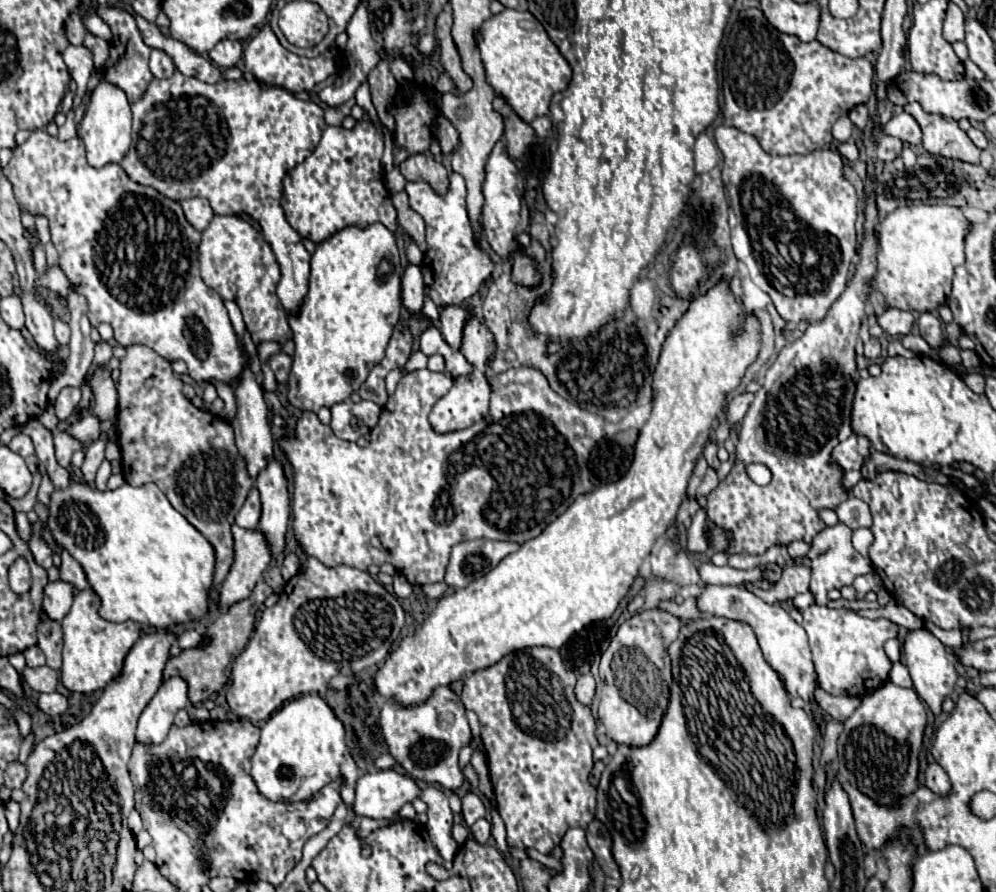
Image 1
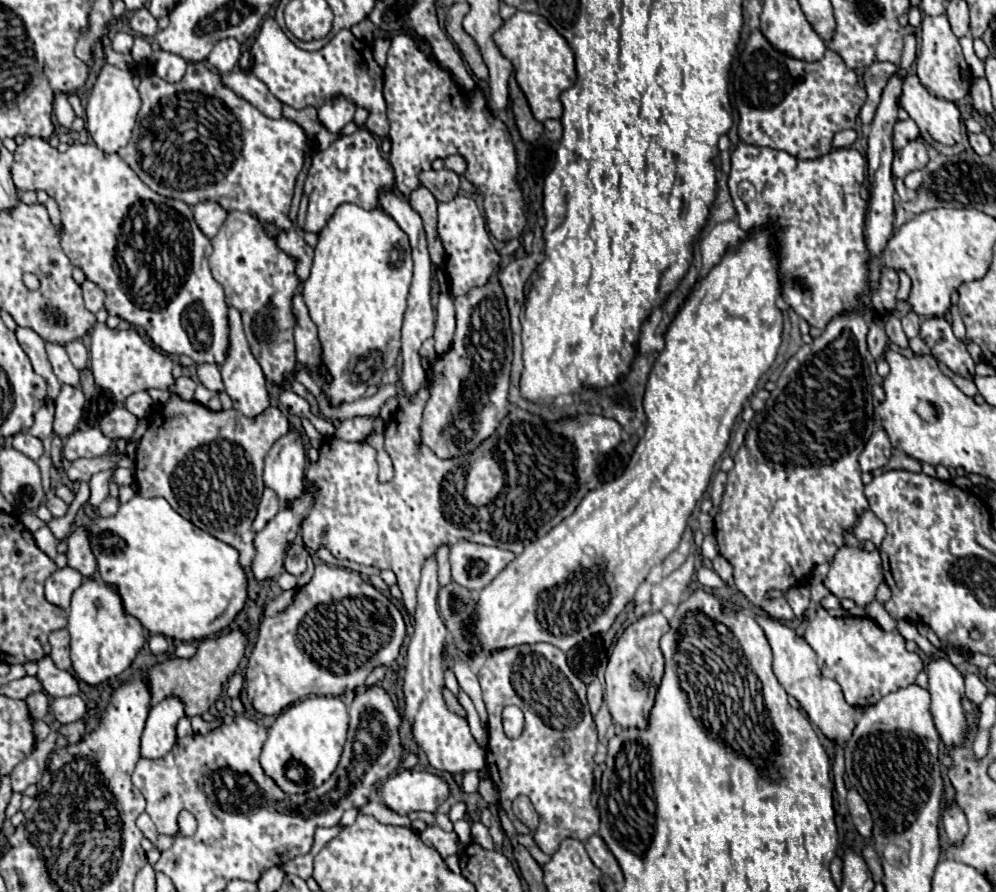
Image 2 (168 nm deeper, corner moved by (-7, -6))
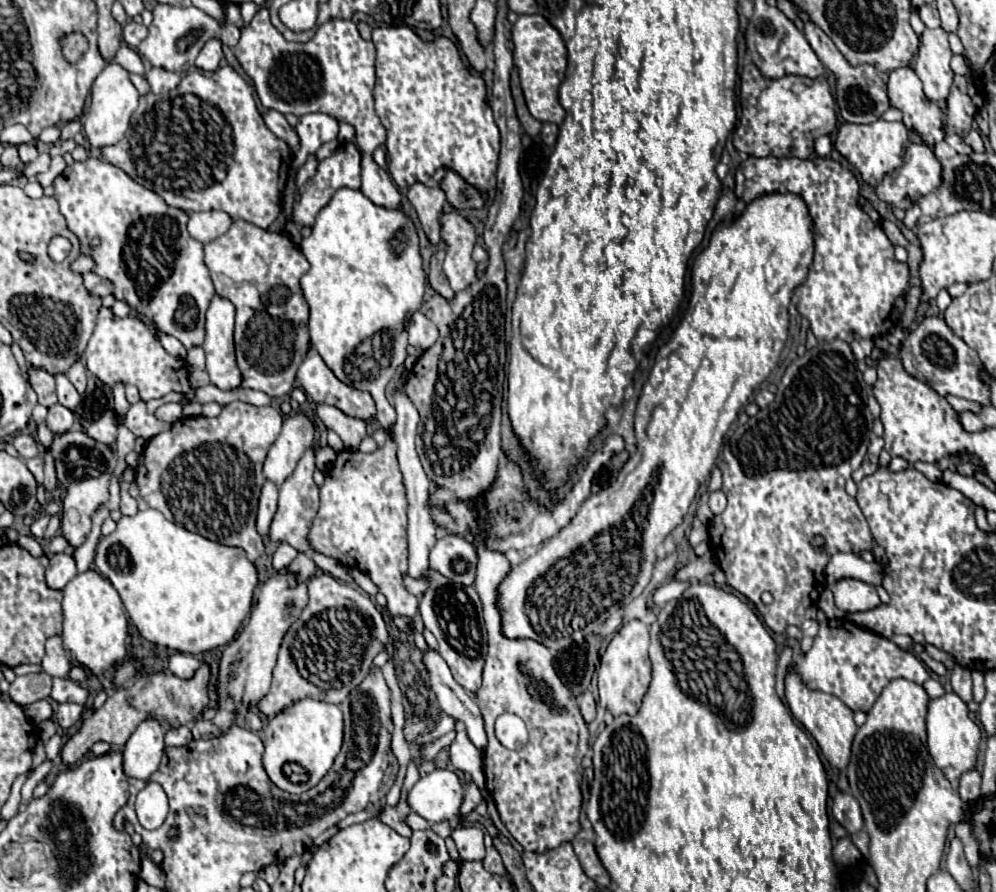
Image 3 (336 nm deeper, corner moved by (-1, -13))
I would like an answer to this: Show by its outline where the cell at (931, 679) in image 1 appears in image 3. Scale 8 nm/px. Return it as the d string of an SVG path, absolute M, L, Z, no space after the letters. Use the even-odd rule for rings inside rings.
M944 693L942 697L930 699L926 729L928 729L928 751L936 767L946 775L950 785L958 789L960 775L976 765L976 753L978 753L978 743L980 743L978 725L968 717L968 707L956 693Z

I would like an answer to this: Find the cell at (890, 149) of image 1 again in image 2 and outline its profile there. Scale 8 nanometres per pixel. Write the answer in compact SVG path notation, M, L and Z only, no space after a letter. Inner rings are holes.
M922 140L908 142L900 152L894 154L892 162L892 176L894 178L904 178L912 170L924 170L928 164L928 150Z

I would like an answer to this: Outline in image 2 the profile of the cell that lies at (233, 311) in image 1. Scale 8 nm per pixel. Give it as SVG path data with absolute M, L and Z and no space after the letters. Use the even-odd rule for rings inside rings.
M236 308L228 310L228 328L230 328L230 336L228 336L228 352L226 352L226 360L220 364L220 374L222 374L222 382L226 388L226 394L232 398L234 408L244 412L246 416L256 416L260 414L264 408L270 406L270 398L268 398L268 390L266 390L266 380L264 380L264 372L260 368L260 364L256 362L256 358L252 356L244 330L242 330L242 320L240 320L240 312Z

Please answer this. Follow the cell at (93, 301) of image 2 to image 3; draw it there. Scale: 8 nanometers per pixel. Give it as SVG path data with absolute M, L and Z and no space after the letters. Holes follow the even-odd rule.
M84 273L82 277L84 277L84 287L90 291L90 295L102 299L112 293L112 285L108 281L104 281L102 277L98 277L94 273Z

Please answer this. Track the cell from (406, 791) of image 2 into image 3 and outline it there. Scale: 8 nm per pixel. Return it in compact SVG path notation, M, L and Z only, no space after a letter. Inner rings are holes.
M436 769L418 779L418 783L408 791L406 801L410 809L428 823L438 823L458 813L462 797L464 789L458 775L446 769Z

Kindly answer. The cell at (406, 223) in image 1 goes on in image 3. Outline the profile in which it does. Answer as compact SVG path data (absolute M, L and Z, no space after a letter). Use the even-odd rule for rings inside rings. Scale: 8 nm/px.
M414 183L408 189L408 201L418 213L420 225L432 245L440 243L440 223L438 217L446 203L446 197L440 187L428 187L422 183Z

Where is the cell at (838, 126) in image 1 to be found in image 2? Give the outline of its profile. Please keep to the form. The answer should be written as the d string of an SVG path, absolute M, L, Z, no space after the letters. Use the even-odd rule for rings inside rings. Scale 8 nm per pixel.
M840 130L832 138L832 146L834 148L848 148L848 146L854 144L854 140L856 140L856 132L854 130Z

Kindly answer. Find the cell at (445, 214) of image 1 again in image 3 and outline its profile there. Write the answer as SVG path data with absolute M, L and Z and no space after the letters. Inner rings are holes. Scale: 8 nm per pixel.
M448 211L440 215L440 233L446 241L444 273L450 281L450 287L458 293L478 279L476 261L472 259L472 249L476 245L476 229L460 213Z

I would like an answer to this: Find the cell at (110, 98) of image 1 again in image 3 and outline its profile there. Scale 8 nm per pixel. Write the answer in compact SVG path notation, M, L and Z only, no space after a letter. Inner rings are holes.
M108 63L92 85L92 103L88 113L82 119L88 143L92 147L106 147L106 145L118 143L130 127L130 117L138 107L138 97L140 95L136 87L128 79L128 71L122 69L120 65Z

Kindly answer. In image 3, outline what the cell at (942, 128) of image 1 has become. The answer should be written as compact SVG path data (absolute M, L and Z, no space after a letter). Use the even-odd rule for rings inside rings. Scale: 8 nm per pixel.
M910 67L890 71L888 97L890 105L904 113L904 125L916 131L928 147L934 147L946 137L946 113L926 99L922 83Z

